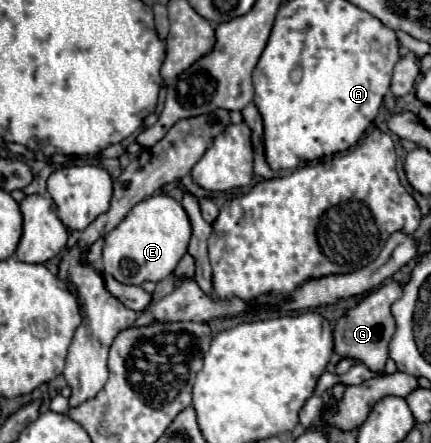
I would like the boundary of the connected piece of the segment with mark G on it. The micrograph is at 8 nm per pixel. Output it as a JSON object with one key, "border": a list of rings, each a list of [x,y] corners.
{"border":[[[392,280],[384,284],[382,288],[368,294],[358,306],[350,308],[346,316],[342,316],[334,328],[334,344],[336,354],[340,358],[354,358],[366,366],[370,366],[372,372],[384,372],[386,360],[388,360],[388,344],[396,332],[396,320],[392,316],[390,306],[402,296],[402,284]]]}

